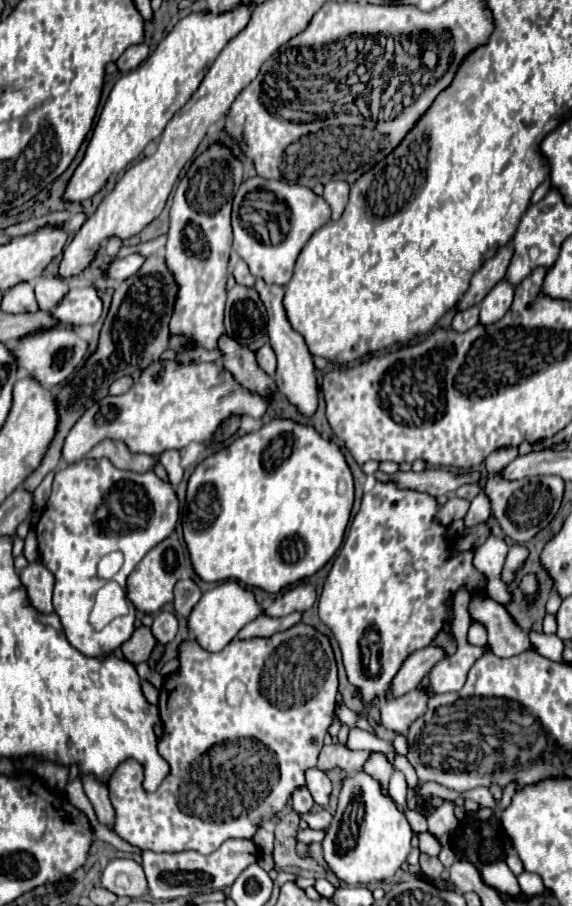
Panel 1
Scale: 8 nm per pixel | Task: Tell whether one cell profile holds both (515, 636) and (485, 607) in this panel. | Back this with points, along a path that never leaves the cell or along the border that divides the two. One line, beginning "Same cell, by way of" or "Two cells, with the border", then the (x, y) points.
Same cell, by way of (502, 617)

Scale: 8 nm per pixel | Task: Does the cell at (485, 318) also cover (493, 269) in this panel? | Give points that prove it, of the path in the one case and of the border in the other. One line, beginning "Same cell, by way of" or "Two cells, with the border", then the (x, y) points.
Two cells, with the border (479, 305), (486, 297), (486, 294), (498, 282), (505, 279)

